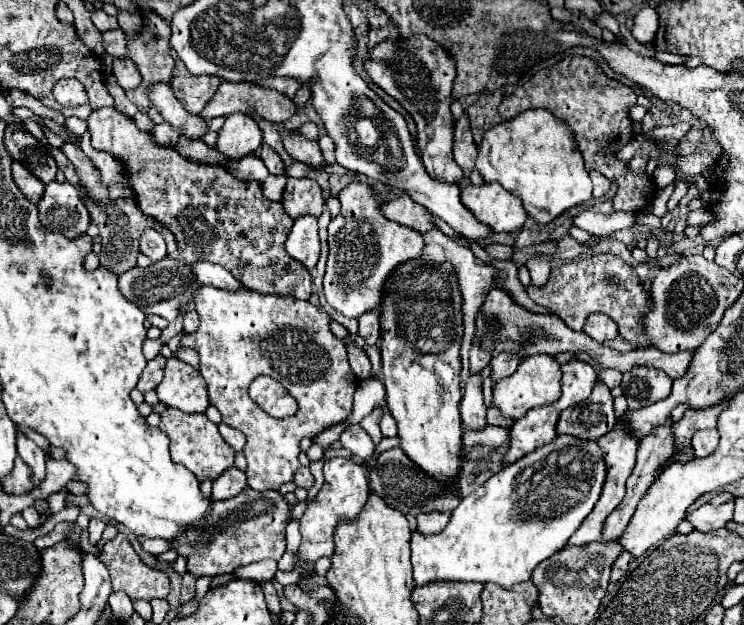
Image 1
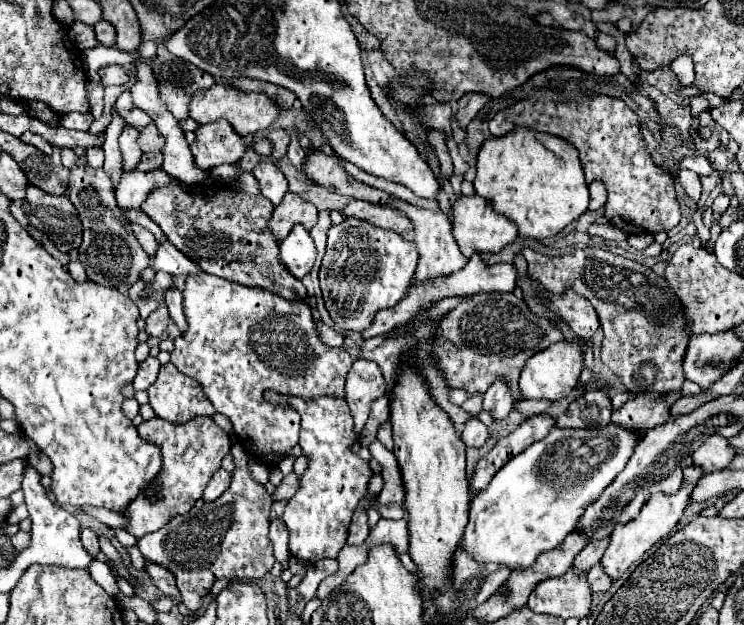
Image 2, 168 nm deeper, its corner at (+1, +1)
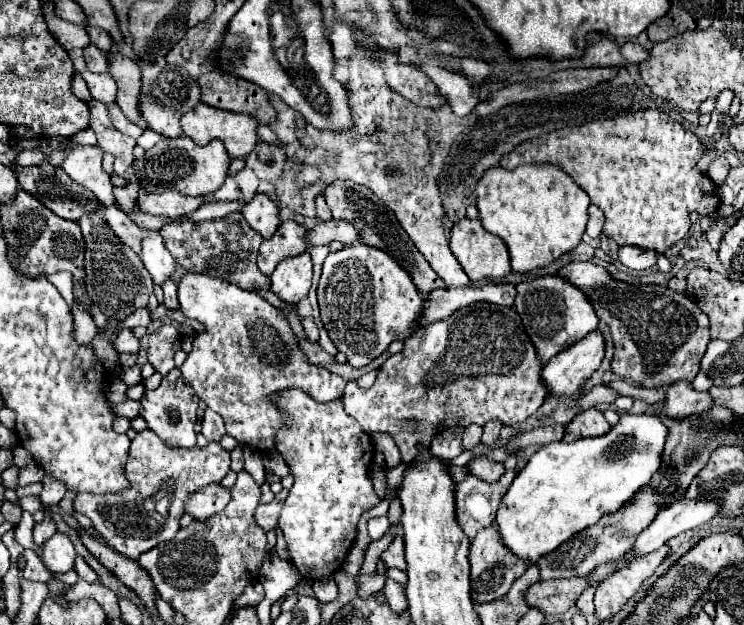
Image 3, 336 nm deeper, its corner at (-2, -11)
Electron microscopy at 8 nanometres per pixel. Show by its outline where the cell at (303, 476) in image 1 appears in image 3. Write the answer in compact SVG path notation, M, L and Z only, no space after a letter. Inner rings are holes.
M278 500L270 502L268 506L258 506L254 512L256 524L260 524L260 528L264 528L264 532L270 532L278 524L278 516L280 516L282 506L284 506L284 502L278 502Z

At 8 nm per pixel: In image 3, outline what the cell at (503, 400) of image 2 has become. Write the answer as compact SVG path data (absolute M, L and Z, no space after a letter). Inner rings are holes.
M492 420L490 424L486 424L484 434L482 434L482 444L484 446L496 446L496 442L500 438L500 430L502 430L502 424L498 420Z

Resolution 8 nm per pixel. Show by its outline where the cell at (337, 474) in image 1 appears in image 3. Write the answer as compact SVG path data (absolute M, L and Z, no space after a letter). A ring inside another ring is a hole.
M291 388L275 394L272 401L285 414L283 425L276 434L275 448L282 454L294 476L294 484L278 518L278 526L284 532L292 564L298 568L298 572L306 580L326 578L340 570L346 554L350 552L362 512L380 502L368 474L370 462L374 460L374 448L370 436L360 428L360 424L356 424L356 420L352 420L352 416L344 412L342 400L322 404L312 400L302 389Z

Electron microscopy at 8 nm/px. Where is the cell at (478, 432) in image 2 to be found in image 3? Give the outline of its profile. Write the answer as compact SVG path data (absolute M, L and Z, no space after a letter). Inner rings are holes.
M476 458L472 462L472 474L484 482L496 482L500 480L500 476L504 474L504 466L502 464L494 464L486 458Z

